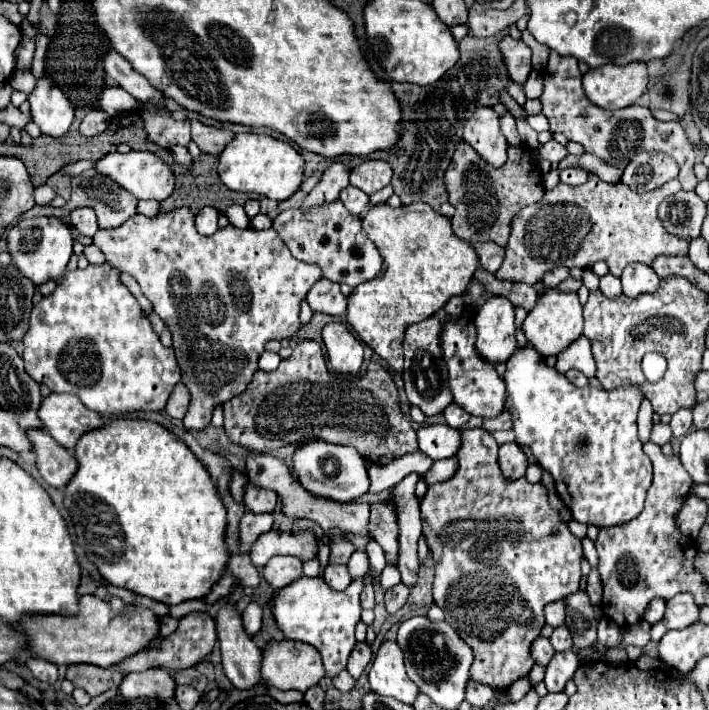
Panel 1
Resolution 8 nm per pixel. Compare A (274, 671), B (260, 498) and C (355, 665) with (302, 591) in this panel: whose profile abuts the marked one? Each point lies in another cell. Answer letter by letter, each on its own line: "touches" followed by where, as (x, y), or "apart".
A: touches (314, 647)
B: apart
C: touches (349, 655)

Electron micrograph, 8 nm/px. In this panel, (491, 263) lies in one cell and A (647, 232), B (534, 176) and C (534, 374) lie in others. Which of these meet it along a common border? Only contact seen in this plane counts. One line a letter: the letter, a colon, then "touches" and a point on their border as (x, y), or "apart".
A: touches (502, 262)
B: touches (490, 240)
C: apart

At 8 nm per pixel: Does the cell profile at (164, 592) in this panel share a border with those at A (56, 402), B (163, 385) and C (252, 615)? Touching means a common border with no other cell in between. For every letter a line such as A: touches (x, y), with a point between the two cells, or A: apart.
A: touches (88, 430)
B: touches (116, 417)
C: apart

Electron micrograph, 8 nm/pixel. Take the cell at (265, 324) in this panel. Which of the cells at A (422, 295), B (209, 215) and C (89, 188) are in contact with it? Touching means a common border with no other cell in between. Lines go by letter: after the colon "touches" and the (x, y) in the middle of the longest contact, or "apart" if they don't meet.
A: apart
B: touches (199, 232)
C: touches (119, 225)

